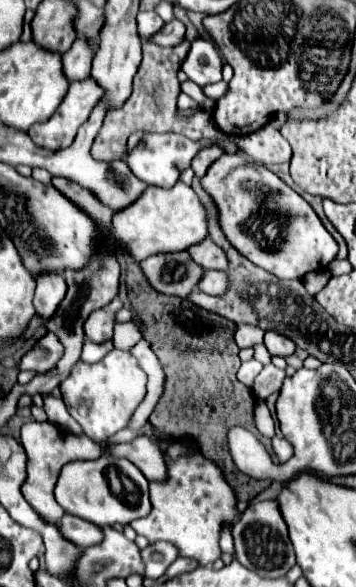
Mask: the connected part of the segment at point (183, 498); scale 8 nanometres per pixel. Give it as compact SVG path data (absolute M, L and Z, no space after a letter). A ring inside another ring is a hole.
M200 453L182 455L178 459L164 457L168 467L168 477L164 481L152 481L150 515L132 521L130 525L138 535L144 535L148 543L168 541L174 543L180 557L196 559L200 567L212 565L220 559L220 531L226 525L234 525L240 519L236 509L236 493L226 481L226 475L218 463L212 463Z

